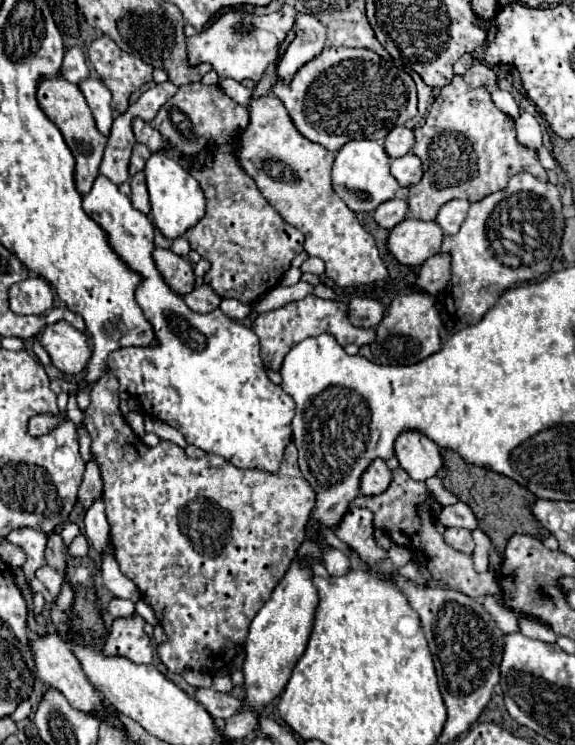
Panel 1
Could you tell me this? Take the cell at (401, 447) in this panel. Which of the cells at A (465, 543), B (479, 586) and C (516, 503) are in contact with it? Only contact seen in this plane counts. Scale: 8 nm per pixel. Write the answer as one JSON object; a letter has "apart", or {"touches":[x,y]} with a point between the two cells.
{"A":"apart","B":{"touches":[410,476]},"C":{"touches":[441,459]}}

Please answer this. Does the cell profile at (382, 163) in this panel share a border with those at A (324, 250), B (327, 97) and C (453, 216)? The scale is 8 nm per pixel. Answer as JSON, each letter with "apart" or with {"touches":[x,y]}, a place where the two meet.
{"A":{"touches":[335,190]},"B":{"touches":[356,139]},"C":"apart"}

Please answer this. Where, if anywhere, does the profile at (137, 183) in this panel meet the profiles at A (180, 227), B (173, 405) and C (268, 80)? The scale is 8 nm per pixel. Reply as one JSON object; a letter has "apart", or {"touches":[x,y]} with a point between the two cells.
{"A":{"touches":[148,192]},"B":{"touches":[136,208]},"C":"apart"}

